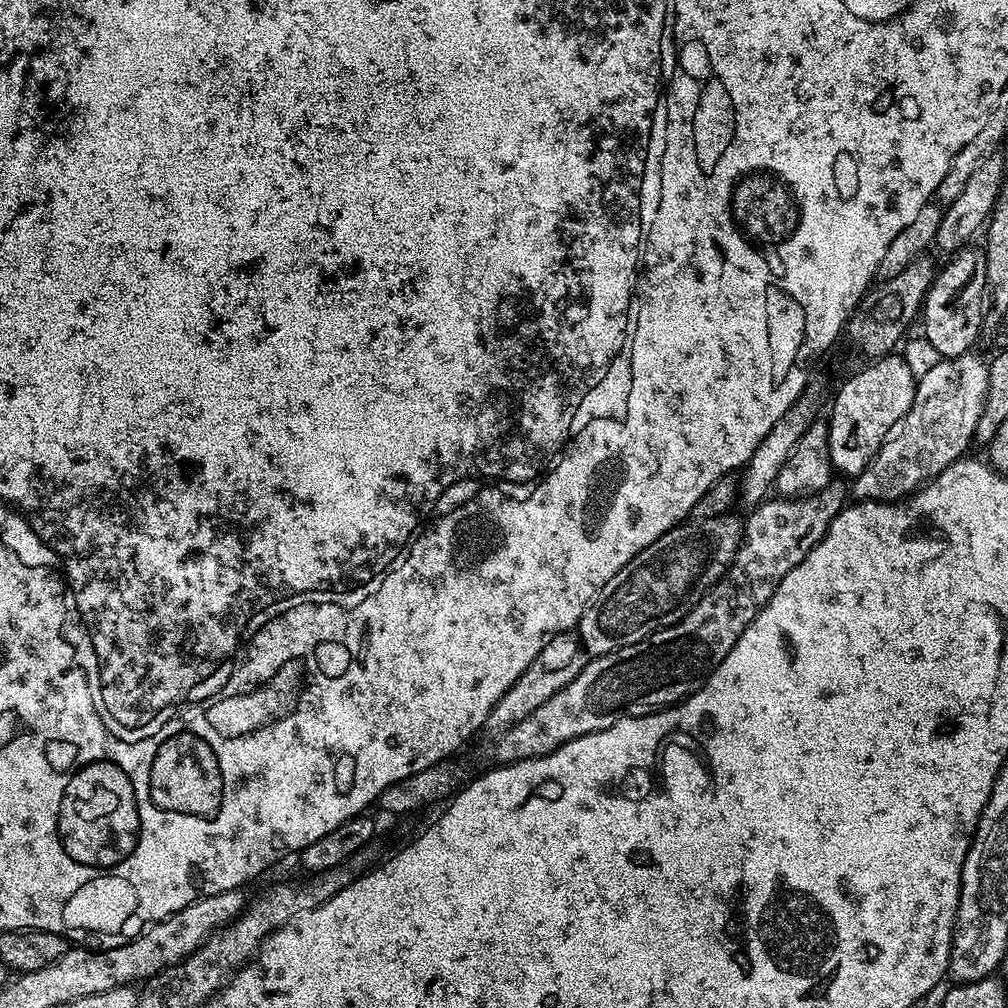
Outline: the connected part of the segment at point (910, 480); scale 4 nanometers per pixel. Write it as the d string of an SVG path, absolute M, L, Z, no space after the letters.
M976 354L959 356L953 360L941 359L934 370L919 377L912 409L904 415L902 423L880 447L878 454L872 459L870 466L856 476L850 484L857 501L882 500L895 502L905 499L924 487L929 480L935 480L955 460L961 459L973 443L978 426L978 418L982 418L984 404L988 400L988 364L980 361Z

